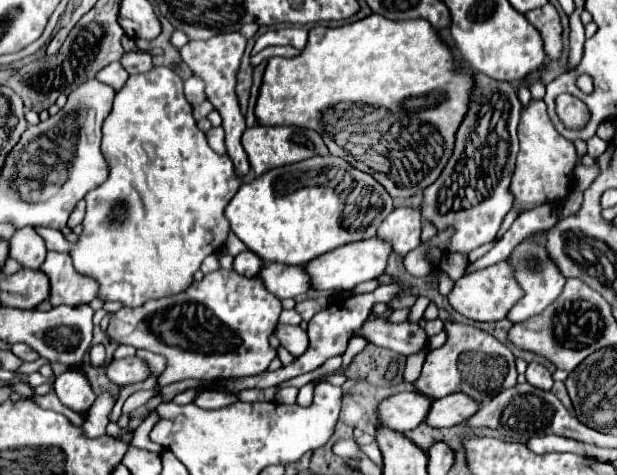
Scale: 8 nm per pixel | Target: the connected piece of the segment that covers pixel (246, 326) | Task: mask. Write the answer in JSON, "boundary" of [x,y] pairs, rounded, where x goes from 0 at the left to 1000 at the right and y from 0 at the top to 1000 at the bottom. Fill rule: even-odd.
{"boundary":[[[352,566],[335,575],[326,592],[313,592],[300,613],[267,629],[248,629],[219,651],[190,655],[173,688],[173,705],[199,726],[222,731],[267,747],[271,777],[258,789],[254,815],[245,823],[222,823],[206,836],[199,874],[190,895],[203,899],[209,865],[258,832],[264,811],[293,798],[371,798],[407,794],[426,785],[446,756],[449,739],[436,726],[436,709],[449,688],[455,659],[455,629],[429,608],[420,583],[394,583],[384,571]]]}

